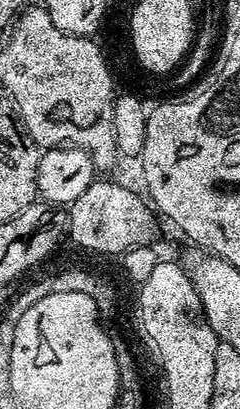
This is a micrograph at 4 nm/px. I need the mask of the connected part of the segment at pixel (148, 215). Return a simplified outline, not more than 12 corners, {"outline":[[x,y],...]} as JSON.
{"outline":[[95,180],[69,206],[69,237],[91,253],[154,246],[156,210]]}

